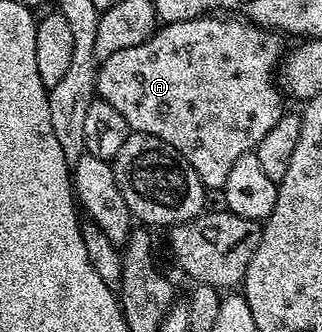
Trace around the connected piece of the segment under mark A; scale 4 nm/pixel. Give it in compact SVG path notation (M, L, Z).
M202 16L182 22L167 22L154 30L153 35L143 44L123 48L103 59L98 68L96 97L102 98L117 108L123 114L130 131L138 134L150 134L163 139L167 144L171 144L171 148L179 151L187 160L187 164L191 164L191 168L195 168L195 172L202 184L205 185L206 191L217 190L217 192L221 192L225 189L227 175L231 173L235 160L239 160L239 156L256 151L259 140L263 140L263 136L267 136L267 132L271 132L271 128L275 128L275 124L279 124L281 119L283 94L279 89L278 79L275 77L287 50L287 46L284 46L281 41L283 38L280 33L266 30L240 16Z

